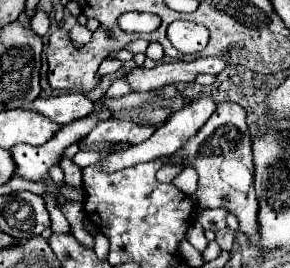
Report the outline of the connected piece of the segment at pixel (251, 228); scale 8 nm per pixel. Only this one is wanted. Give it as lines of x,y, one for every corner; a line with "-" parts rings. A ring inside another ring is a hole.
219,103
217,111
207,119
207,123
179,149
175,151
171,157
161,157
163,163
171,163
171,165
179,165
185,167
181,163
181,159
189,159
189,167
193,167
199,175
199,185
197,191
191,195
193,201
203,207
203,209
215,209
215,207
223,207
231,213
237,215
239,219
239,227
241,231
249,237
255,239
259,235
259,221
257,221
257,197
255,197
255,187
253,187
253,151
251,151
251,135
245,123
245,109
237,103

